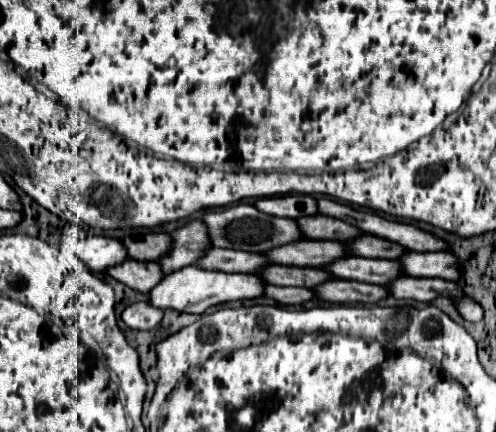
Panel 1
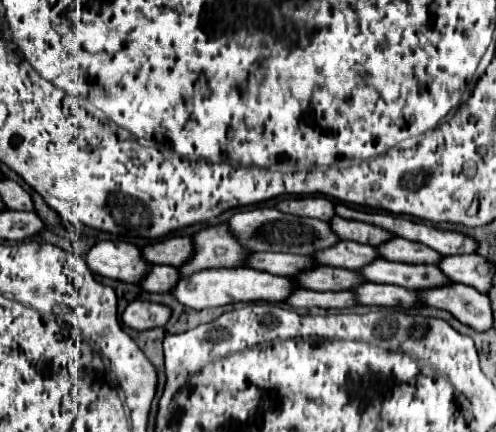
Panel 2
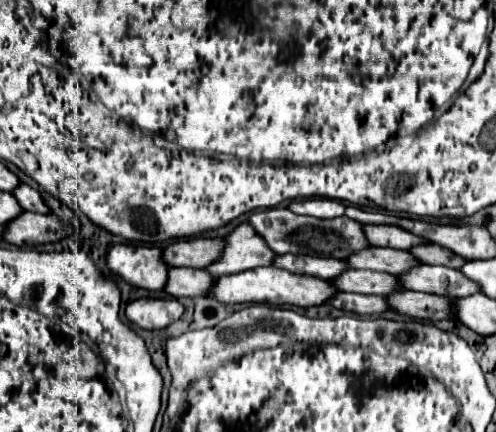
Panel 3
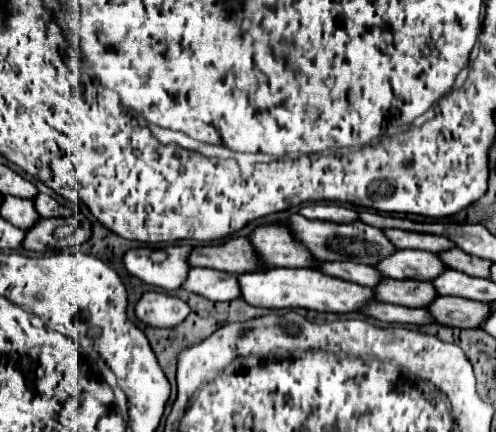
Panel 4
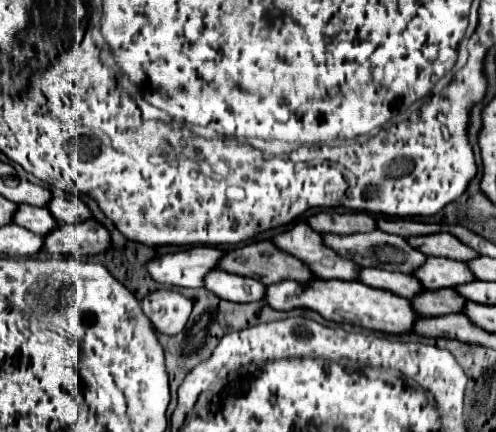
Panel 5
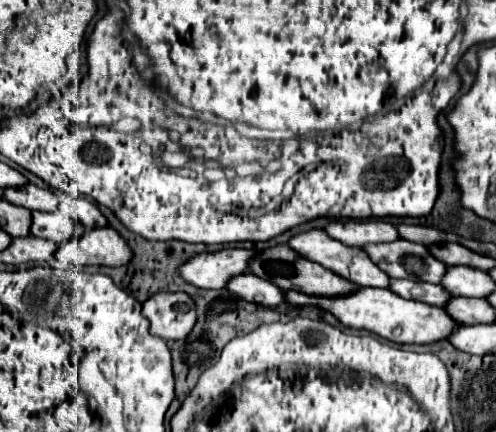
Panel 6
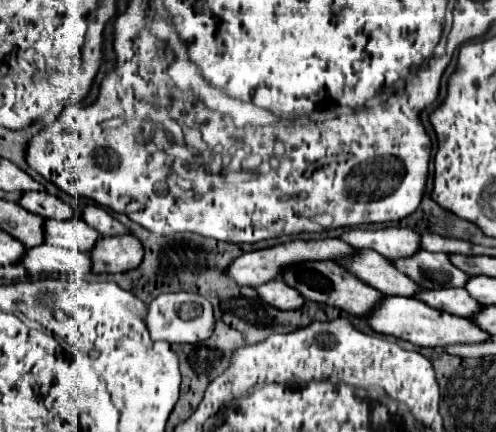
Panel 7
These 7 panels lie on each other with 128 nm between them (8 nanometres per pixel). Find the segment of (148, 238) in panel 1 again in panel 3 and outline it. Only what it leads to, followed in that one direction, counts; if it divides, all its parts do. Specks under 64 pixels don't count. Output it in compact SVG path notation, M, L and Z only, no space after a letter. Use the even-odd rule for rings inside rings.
M194 238L194 240L178 240L164 250L164 262L168 266L194 266L206 268L216 262L224 252L222 238Z

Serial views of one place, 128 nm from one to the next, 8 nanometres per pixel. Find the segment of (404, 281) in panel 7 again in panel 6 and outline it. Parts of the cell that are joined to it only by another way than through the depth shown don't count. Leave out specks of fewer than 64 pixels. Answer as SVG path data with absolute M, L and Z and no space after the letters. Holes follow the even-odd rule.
M308 230L308 232L302 232L298 236L294 236L290 242L288 242L298 254L304 254L306 258L322 264L324 268L340 274L342 278L358 284L358 286L372 286L372 288L390 288L390 276L384 274L370 258L368 254L362 250L362 248L354 248L354 246L346 246L346 244L340 244L338 240L332 240L330 236L326 236L324 230Z

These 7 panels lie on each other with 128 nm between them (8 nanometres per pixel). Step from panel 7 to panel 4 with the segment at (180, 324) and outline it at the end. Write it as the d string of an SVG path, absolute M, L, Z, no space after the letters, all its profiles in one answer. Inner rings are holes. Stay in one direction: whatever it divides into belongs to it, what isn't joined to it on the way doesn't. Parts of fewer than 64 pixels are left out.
M146 292L136 304L136 316L154 328L176 328L190 314L190 306L164 292Z

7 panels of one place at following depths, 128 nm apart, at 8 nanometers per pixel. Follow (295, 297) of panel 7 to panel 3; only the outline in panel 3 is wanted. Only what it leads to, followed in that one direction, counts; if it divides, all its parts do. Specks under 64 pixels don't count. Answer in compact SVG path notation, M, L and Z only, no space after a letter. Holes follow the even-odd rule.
M170 268L166 292L174 298L182 296L208 296L216 276L212 276L206 268Z

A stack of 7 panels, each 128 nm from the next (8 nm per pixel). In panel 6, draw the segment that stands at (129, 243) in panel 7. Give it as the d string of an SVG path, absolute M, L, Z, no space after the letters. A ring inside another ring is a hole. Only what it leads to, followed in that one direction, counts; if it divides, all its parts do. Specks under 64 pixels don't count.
M106 226L86 230L80 240L68 240L56 252L56 260L80 256L80 266L124 266L132 260L132 250L120 234Z

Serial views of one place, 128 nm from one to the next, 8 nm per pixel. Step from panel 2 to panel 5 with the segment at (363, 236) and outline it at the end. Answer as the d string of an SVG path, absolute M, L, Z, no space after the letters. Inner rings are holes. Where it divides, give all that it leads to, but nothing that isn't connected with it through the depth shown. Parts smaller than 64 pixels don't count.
M446 232L430 234L430 236L414 236L414 238L408 238L408 244L412 244L412 248L418 248L426 256L442 256L450 260L470 262L480 256L478 252L474 252L466 244L462 244L458 238Z

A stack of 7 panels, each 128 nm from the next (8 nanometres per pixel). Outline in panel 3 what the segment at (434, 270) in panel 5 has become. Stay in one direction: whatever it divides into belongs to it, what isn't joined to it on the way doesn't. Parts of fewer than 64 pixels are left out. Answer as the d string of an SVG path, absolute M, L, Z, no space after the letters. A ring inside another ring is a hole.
M366 248L364 252L352 254L348 260L350 268L360 270L374 270L374 272L388 272L394 276L400 276L408 272L410 268L420 266L420 262L408 252L408 250L396 250L396 248Z

